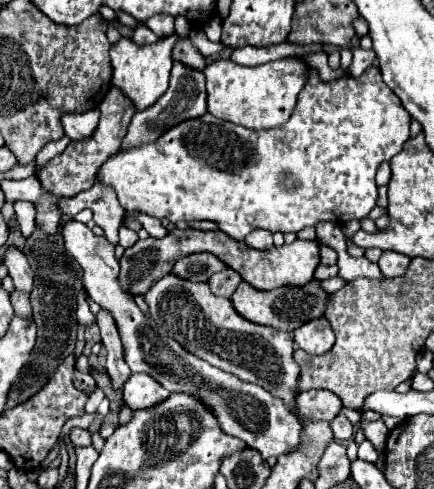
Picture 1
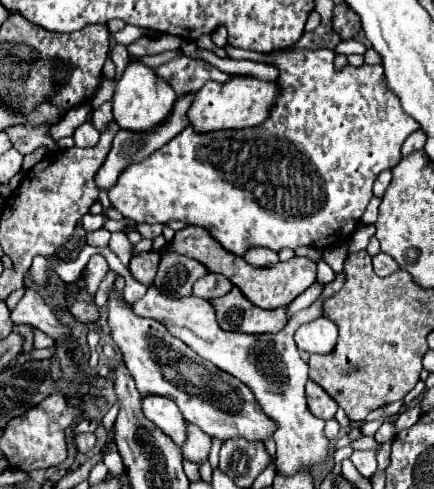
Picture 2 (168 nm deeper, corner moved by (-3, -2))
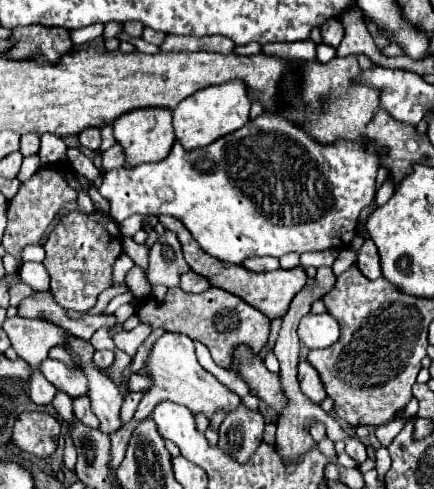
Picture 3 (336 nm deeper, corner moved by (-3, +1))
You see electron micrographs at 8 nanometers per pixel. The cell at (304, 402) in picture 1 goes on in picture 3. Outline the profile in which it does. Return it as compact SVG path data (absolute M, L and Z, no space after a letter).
M305 359L299 363L299 383L301 383L301 391L315 403L321 403L325 399L325 387L319 379L319 373L315 371L315 367L311 367L311 363Z

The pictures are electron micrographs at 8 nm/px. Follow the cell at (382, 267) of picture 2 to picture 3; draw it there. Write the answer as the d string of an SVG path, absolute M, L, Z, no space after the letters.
M367 239L363 243L363 247L359 249L359 261L357 261L359 271L363 271L363 275L367 279L379 279L381 277L381 267L379 267L379 255L377 255L377 247L375 243L371 243L371 239Z

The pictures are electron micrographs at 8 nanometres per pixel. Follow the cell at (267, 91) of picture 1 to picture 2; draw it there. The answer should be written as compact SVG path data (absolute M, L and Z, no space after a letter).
M229 76L227 82L207 82L197 94L195 102L191 104L187 116L191 126L201 130L227 130L227 128L247 128L259 126L271 114L275 102L279 98L279 84L265 82L253 76Z

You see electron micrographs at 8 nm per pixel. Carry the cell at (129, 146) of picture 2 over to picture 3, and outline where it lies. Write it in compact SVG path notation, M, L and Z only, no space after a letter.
M113 145L109 151L103 153L103 167L105 167L105 171L109 171L113 167L123 167L123 165L125 165L125 155L123 155L119 145Z

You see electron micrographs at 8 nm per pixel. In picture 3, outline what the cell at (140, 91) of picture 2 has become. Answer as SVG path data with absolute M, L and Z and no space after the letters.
M137 109L121 115L113 123L113 137L123 147L125 153L125 167L137 167L141 163L161 161L169 155L175 133L171 125L171 111L169 109Z

